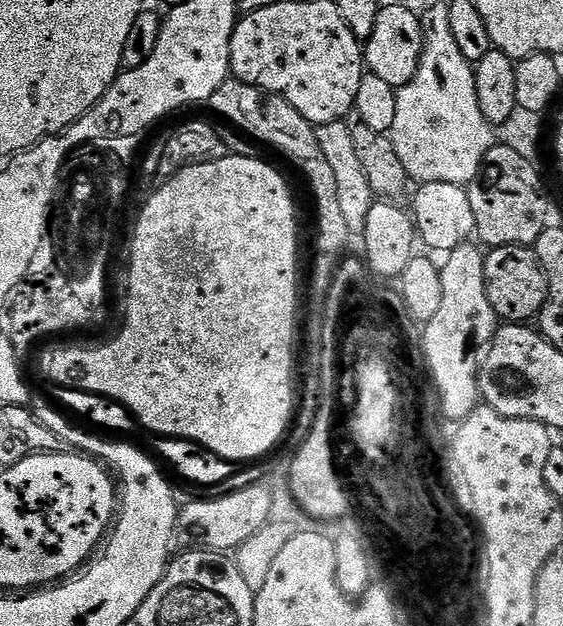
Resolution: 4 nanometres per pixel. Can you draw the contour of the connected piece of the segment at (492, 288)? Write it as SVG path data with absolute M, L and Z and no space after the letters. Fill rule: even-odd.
M529 247L492 248L485 256L485 280L487 301L491 301L491 309L495 309L498 320L509 325L525 325L540 316L547 297L547 277L536 250Z

